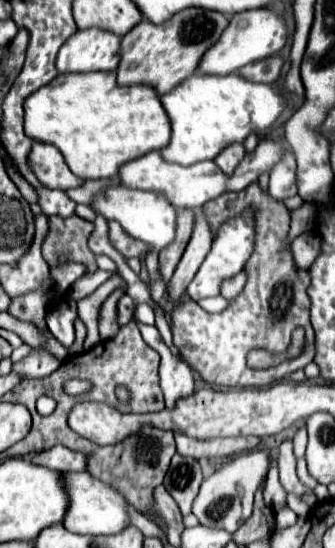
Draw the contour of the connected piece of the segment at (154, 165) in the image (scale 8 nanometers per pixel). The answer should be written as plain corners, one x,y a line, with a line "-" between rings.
151,151
143,155
141,159
135,159
131,163
125,163
119,169
119,177
125,187
131,189
155,189
167,195
167,199
177,207
177,209
199,209
207,201
213,201
221,193
229,191
229,179
223,175
223,171
215,165
215,161
201,161
189,167
169,163
161,159
159,151

